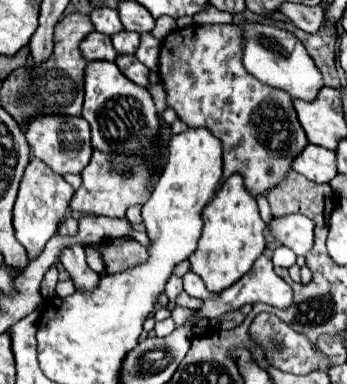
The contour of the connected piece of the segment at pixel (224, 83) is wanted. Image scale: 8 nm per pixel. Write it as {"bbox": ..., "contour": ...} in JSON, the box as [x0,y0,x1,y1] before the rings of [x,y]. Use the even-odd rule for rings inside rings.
{"bbox":[158,24,308,196],"contour":[[[202,24],[186,26],[166,36],[160,48],[158,74],[166,90],[166,104],[176,110],[178,118],[188,126],[206,126],[210,132],[220,136],[224,144],[224,178],[238,172],[244,176],[246,188],[252,196],[266,194],[268,188],[278,184],[290,170],[290,162],[308,144],[304,130],[292,108],[292,98],[284,90],[264,86],[242,66],[242,36],[232,24]]]}

